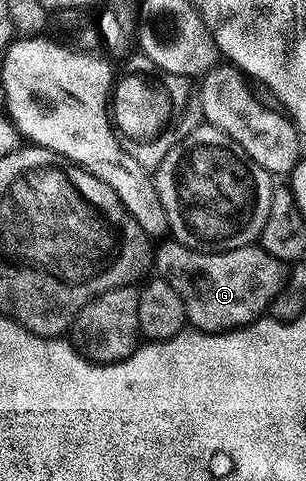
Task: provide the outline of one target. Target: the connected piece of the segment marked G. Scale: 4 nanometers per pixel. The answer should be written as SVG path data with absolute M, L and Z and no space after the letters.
M163 239L158 244L153 249L153 269L159 272L156 273L158 280L169 283L169 287L181 295L181 303L185 303L187 312L187 325L201 333L228 333L230 329L241 329L252 321L258 321L270 310L271 300L281 291L285 280L284 262L263 252L255 243L222 251L190 249L174 239Z

